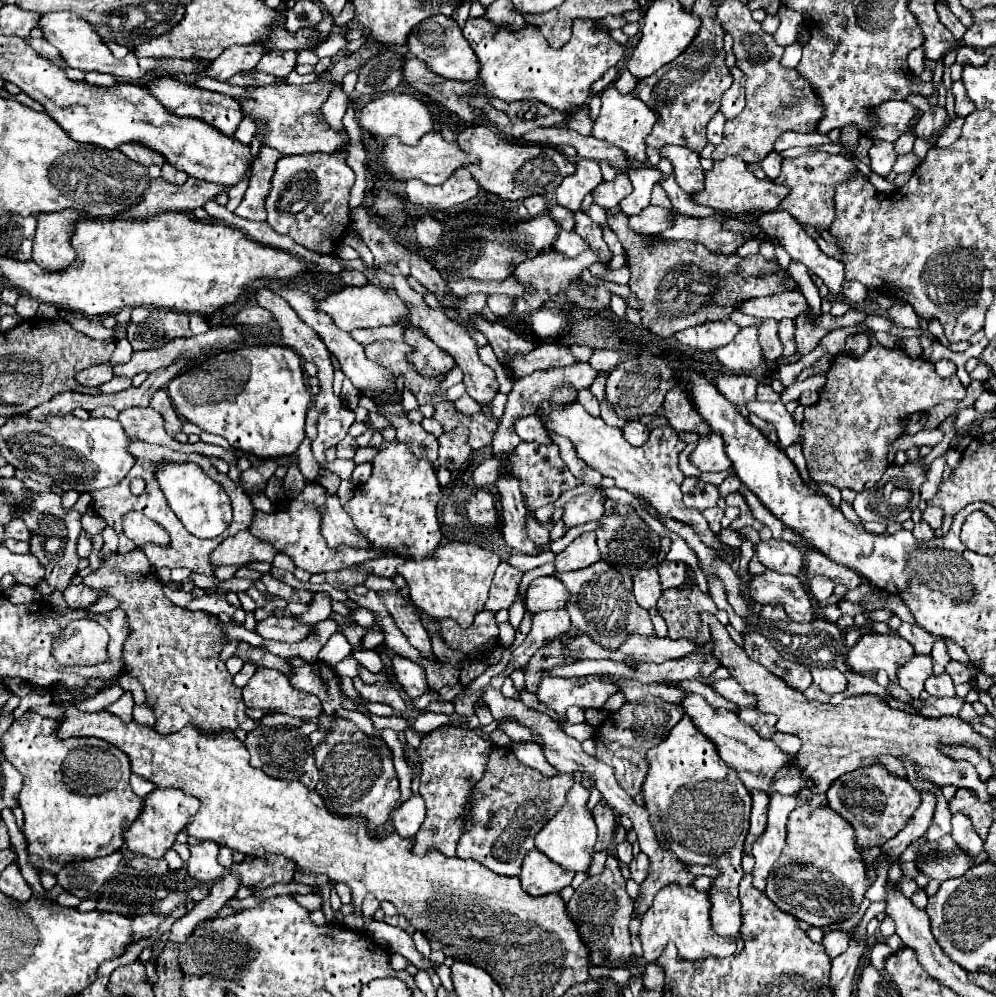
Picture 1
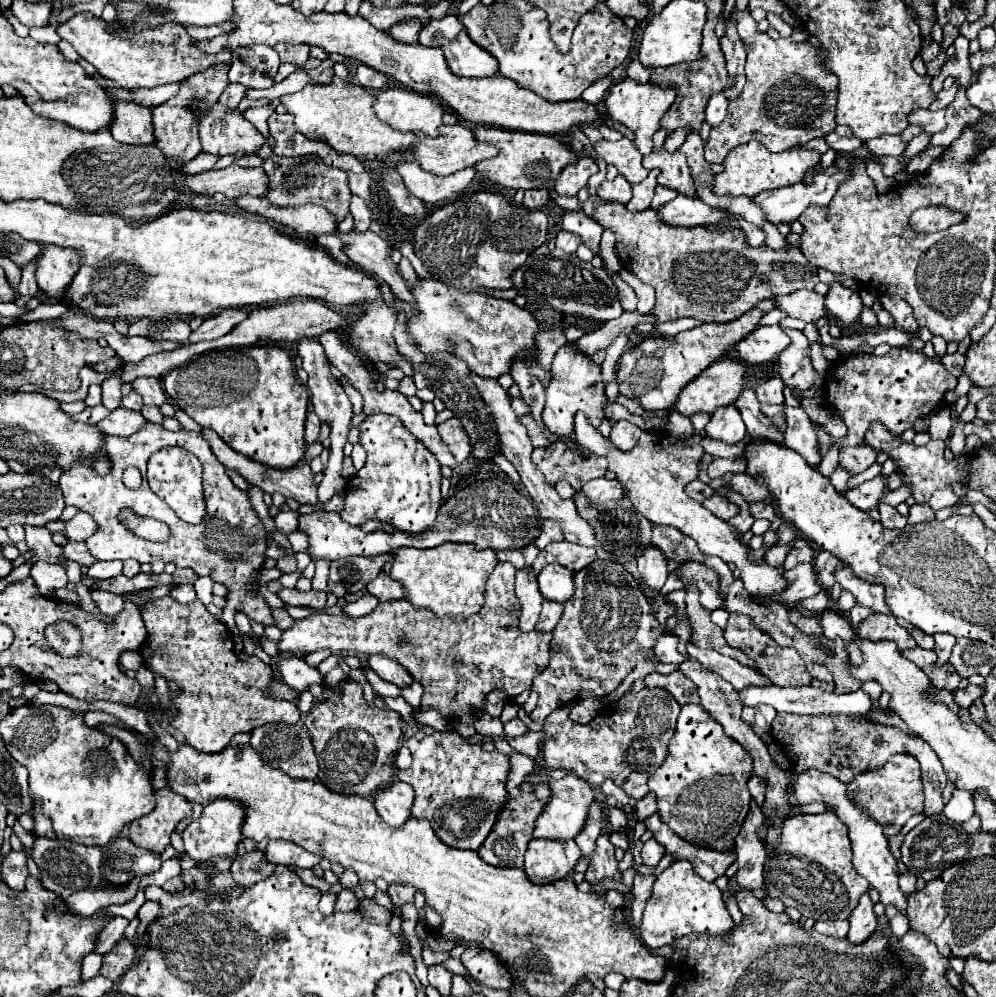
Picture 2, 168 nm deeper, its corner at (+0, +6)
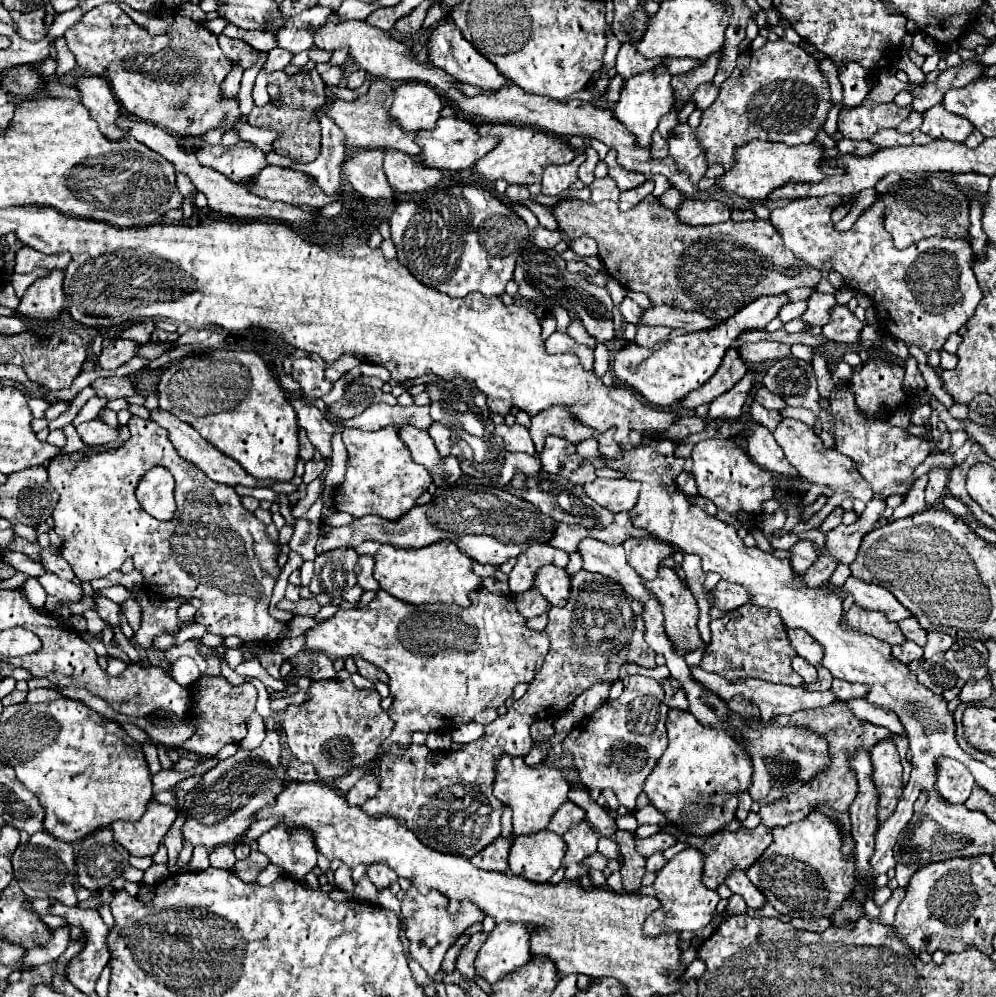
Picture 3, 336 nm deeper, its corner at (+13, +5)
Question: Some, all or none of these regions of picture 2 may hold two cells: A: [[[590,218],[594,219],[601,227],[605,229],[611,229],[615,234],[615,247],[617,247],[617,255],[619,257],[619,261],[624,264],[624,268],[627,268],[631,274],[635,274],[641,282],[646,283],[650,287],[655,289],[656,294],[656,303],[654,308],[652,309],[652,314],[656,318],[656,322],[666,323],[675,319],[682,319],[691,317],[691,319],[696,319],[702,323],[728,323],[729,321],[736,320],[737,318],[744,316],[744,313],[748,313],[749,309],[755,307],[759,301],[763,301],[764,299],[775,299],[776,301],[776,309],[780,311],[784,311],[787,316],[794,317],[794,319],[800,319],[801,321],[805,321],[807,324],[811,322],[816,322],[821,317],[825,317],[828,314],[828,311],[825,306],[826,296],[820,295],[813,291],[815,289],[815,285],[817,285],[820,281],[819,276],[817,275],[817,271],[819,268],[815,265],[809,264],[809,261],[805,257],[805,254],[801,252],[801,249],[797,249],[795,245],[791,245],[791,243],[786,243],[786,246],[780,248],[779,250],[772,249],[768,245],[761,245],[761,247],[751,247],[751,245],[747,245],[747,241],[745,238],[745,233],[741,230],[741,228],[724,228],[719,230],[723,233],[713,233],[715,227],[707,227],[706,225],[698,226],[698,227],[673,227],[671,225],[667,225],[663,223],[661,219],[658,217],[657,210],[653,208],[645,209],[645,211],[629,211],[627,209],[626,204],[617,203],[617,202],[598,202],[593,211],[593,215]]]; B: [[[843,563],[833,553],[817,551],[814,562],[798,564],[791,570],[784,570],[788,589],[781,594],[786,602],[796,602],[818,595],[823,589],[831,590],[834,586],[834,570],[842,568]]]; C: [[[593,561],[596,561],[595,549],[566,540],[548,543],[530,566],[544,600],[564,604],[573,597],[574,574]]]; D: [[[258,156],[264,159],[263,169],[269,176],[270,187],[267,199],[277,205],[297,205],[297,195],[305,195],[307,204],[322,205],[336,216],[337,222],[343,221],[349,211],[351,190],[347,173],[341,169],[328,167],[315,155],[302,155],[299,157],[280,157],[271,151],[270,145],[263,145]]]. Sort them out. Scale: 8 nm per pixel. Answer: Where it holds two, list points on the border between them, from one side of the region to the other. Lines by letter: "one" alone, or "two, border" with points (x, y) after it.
A: two, border (812, 290), (801, 288), (780, 295), (775, 299)
B: two, border (814, 562), (813, 566), (817, 572), (817, 579), (824, 588)
C: two, border (575, 572), (560, 564), (549, 563), (538, 573), (538, 576)
D: one

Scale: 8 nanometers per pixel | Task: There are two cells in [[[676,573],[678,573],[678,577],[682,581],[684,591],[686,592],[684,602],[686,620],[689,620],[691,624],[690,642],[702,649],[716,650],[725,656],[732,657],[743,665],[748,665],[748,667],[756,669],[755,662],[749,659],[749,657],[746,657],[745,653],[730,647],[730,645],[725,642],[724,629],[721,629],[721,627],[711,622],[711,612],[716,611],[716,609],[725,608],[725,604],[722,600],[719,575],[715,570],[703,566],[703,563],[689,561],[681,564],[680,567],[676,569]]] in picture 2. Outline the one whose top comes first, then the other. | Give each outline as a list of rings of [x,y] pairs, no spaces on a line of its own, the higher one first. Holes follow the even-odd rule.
[[[686,562],[676,569],[684,587],[694,585],[700,592],[700,604],[710,612],[725,608],[719,575],[699,562]]]
[[[694,585],[684,587],[686,592],[685,613],[686,620],[691,624],[690,642],[702,649],[713,649],[732,657],[743,665],[756,669],[755,662],[746,657],[745,653],[730,647],[724,639],[724,629],[711,622],[711,612],[700,604],[700,592]]]

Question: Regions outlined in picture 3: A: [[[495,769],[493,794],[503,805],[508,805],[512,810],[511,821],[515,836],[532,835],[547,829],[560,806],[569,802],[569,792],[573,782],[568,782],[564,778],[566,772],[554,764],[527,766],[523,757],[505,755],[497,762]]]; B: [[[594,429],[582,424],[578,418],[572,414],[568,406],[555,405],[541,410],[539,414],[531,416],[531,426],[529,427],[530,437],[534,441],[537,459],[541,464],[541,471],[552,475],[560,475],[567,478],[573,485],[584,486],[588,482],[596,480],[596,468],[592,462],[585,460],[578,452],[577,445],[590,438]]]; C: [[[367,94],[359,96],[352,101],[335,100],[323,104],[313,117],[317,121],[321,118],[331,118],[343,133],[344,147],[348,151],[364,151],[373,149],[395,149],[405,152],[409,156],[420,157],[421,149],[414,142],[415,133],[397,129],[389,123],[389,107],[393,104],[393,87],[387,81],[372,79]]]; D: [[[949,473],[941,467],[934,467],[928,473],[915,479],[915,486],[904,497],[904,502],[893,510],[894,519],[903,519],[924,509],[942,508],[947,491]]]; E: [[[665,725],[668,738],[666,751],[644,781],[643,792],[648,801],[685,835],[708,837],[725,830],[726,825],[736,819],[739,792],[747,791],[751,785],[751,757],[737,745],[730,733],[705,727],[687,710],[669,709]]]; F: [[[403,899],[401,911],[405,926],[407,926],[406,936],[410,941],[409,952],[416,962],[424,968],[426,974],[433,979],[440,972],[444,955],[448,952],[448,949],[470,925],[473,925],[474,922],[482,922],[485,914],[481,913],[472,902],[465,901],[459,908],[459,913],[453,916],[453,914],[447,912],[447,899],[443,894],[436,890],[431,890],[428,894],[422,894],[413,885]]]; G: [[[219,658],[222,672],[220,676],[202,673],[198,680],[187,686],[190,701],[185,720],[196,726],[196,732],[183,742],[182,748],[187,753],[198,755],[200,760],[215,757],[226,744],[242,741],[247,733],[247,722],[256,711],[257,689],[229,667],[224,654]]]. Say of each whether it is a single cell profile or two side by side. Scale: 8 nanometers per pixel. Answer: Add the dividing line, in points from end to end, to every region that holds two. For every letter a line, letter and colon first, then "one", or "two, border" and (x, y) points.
A: one
B: two, border (576, 445), (564, 437), (551, 434), (545, 438), (542, 448), (536, 454)
C: one
D: two, border (927, 473), (928, 478), (924, 487), (924, 503), (927, 508)
E: one
F: one
G: two, border (221, 674), (233, 685), (246, 683)

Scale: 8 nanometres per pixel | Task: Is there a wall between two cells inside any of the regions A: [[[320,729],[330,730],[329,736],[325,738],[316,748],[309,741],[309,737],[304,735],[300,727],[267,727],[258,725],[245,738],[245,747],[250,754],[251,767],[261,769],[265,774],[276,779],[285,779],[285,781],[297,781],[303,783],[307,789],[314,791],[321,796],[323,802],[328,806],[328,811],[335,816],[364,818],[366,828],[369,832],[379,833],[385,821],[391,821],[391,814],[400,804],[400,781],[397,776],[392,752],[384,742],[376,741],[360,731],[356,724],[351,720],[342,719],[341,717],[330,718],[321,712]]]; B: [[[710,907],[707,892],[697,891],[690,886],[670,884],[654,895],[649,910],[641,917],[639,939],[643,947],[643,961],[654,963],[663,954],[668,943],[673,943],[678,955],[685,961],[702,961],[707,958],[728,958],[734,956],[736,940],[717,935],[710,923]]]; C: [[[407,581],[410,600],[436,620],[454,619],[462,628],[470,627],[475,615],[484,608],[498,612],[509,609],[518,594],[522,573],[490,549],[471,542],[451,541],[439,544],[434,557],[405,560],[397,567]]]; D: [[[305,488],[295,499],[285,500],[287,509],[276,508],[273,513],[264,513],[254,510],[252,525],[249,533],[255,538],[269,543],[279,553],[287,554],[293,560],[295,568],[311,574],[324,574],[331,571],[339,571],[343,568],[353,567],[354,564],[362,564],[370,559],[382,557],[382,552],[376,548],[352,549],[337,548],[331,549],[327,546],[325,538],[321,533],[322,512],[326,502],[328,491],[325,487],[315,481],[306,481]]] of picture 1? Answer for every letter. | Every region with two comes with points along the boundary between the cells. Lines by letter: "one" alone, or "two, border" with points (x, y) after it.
A: two, border (314, 748), (313, 758), (319, 776), (314, 789)
B: one
C: two, border (502, 562), (494, 570), (484, 607)
D: one

